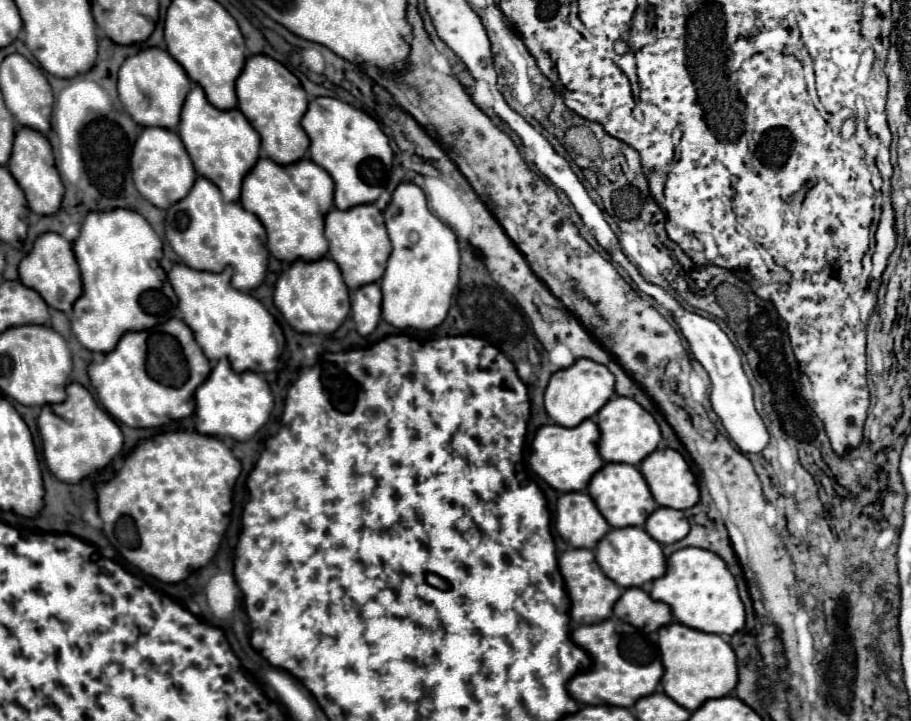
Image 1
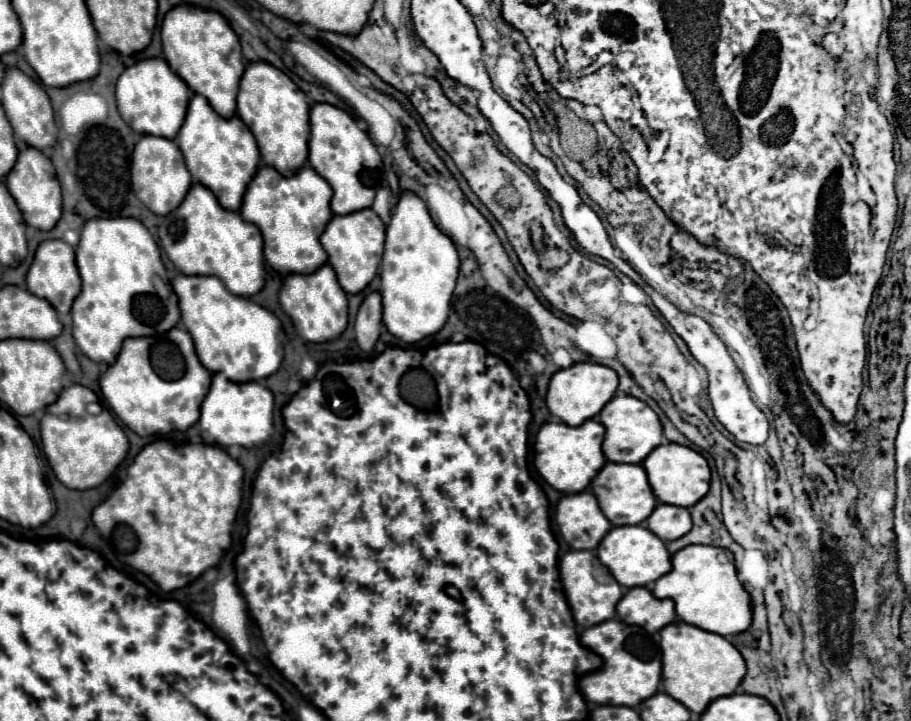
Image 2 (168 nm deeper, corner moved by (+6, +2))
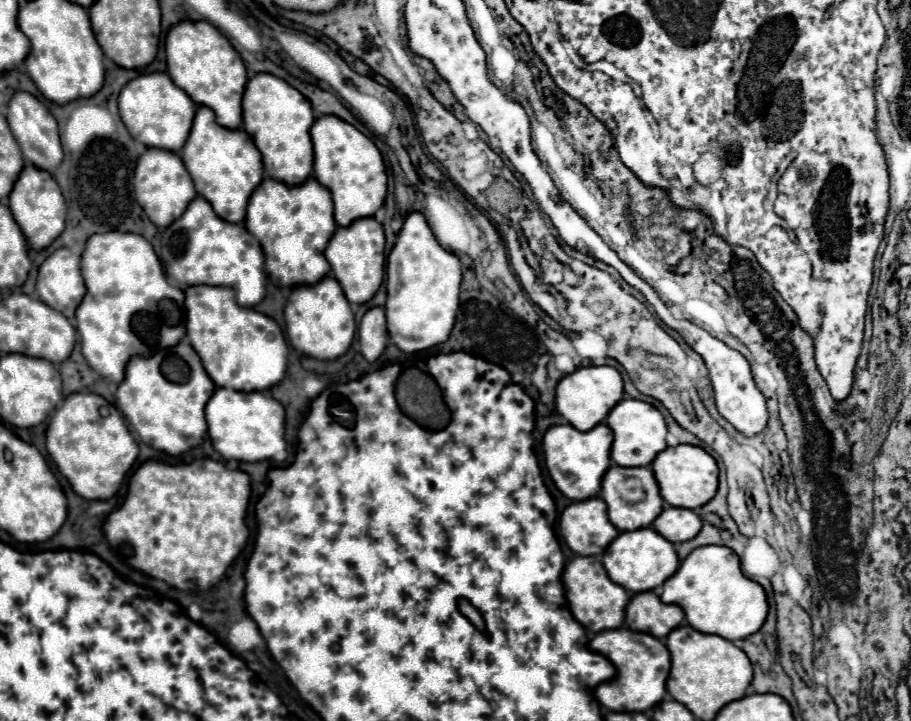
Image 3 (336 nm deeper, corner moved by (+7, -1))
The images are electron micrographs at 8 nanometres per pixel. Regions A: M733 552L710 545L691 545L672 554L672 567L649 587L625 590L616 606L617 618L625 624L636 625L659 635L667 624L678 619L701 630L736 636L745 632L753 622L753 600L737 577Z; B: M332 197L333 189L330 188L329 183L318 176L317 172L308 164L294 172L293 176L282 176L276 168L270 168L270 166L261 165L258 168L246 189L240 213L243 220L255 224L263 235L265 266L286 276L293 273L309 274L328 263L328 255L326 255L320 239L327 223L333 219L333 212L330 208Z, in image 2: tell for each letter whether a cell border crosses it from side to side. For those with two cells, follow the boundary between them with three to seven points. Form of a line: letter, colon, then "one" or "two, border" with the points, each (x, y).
A: two, border (651, 588), (651, 592), (656, 597), (669, 598), (672, 601), (675, 615), (678, 618)
B: one

